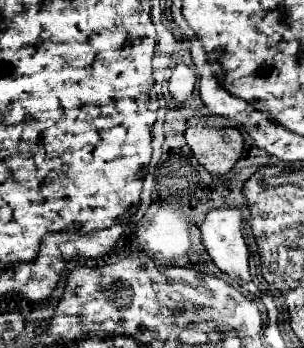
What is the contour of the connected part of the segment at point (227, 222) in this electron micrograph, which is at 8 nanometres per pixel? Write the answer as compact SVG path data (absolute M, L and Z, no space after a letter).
M219 208L219 210L209 212L199 228L201 242L221 272L225 272L239 286L251 290L253 294L259 294L257 286L251 282L251 274L249 274L249 250L247 250L247 244L245 244L242 234L242 221L243 214L239 208Z

